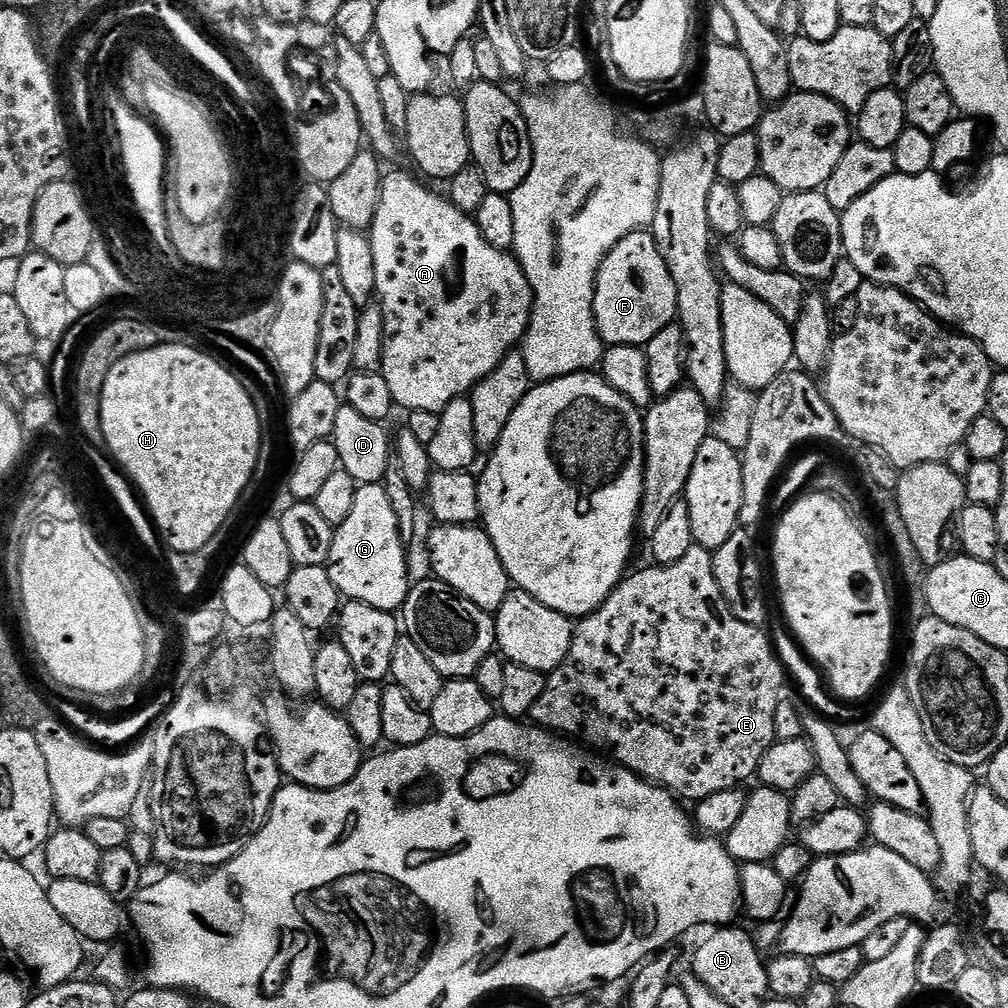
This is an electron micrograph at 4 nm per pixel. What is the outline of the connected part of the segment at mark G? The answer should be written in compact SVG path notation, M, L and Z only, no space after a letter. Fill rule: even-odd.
M383 483L359 485L350 514L346 514L346 522L335 525L332 534L326 565L330 582L334 582L341 597L395 613L403 609L410 587L404 552L406 546L400 541L398 518L394 506L390 506L390 497L386 495Z

